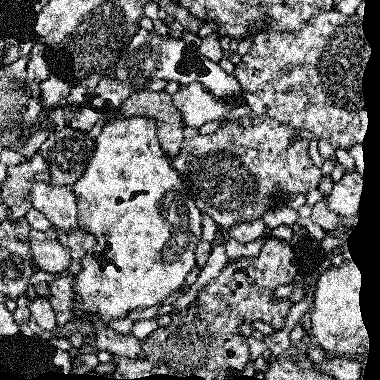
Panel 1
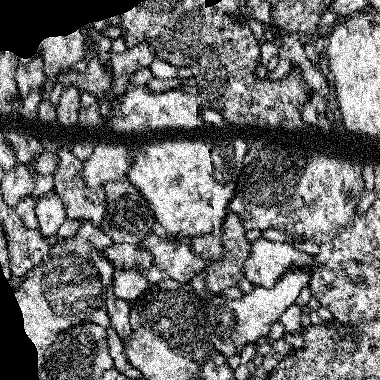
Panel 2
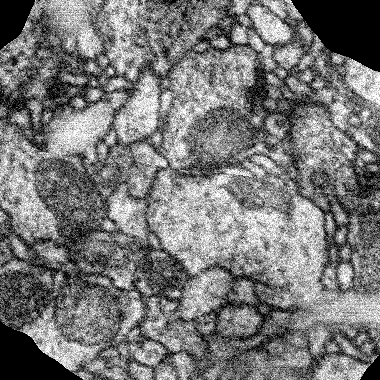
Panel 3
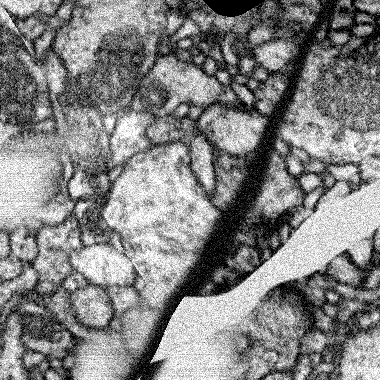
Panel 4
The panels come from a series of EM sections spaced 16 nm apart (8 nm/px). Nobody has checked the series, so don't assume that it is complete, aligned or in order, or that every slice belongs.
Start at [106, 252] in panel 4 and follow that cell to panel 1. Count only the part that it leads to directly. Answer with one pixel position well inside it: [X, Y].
[59, 204]

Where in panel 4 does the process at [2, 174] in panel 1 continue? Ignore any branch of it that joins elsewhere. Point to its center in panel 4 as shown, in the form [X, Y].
[24, 250]

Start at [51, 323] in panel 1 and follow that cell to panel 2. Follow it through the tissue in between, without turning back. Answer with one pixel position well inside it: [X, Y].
[67, 114]

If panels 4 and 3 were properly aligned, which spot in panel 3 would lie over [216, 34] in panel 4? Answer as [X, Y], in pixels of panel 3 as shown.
[53, 82]

